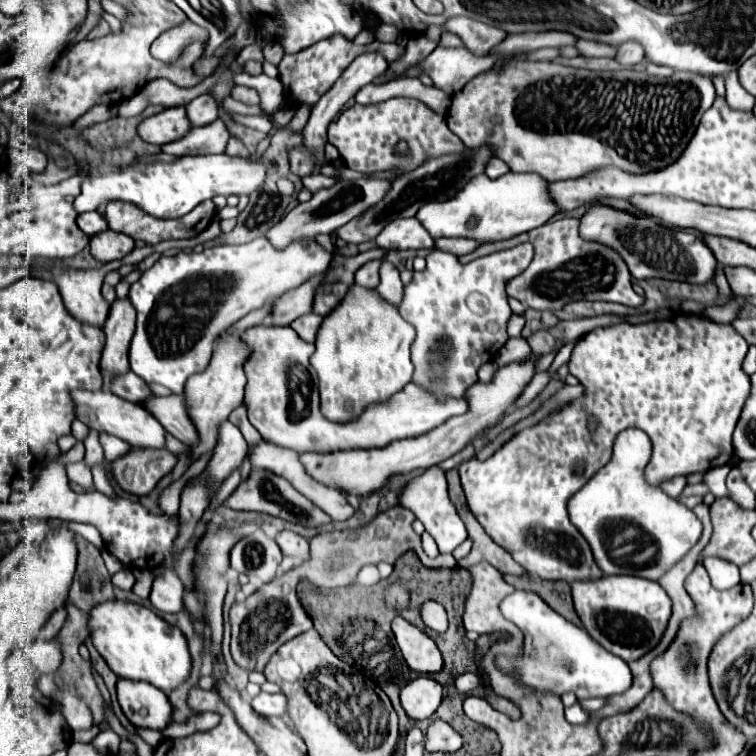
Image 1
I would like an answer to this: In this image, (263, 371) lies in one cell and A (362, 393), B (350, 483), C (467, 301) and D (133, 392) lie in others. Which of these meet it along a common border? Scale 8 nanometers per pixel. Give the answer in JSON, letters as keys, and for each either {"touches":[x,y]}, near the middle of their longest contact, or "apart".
{"A":{"touches":[319,398]},"B":{"touches":[399,439]},"C":{"touches":[436,393]},"D":"apart"}

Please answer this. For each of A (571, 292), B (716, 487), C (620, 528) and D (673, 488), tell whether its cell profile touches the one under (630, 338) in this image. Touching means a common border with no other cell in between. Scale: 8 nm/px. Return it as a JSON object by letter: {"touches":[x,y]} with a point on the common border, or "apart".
{"A":"apart","B":{"touches":[717,466]},"C":{"touches":[594,476]},"D":{"touches":[672,479]}}

